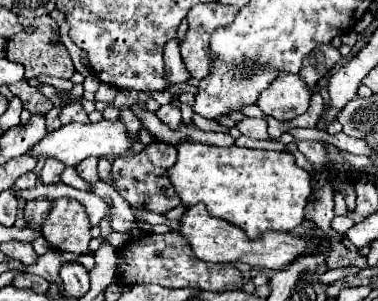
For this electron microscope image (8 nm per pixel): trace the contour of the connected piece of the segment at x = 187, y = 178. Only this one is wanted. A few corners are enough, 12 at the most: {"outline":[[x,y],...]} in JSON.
{"outline":[[180,143],[184,205],[246,231],[304,221],[292,153]]}

